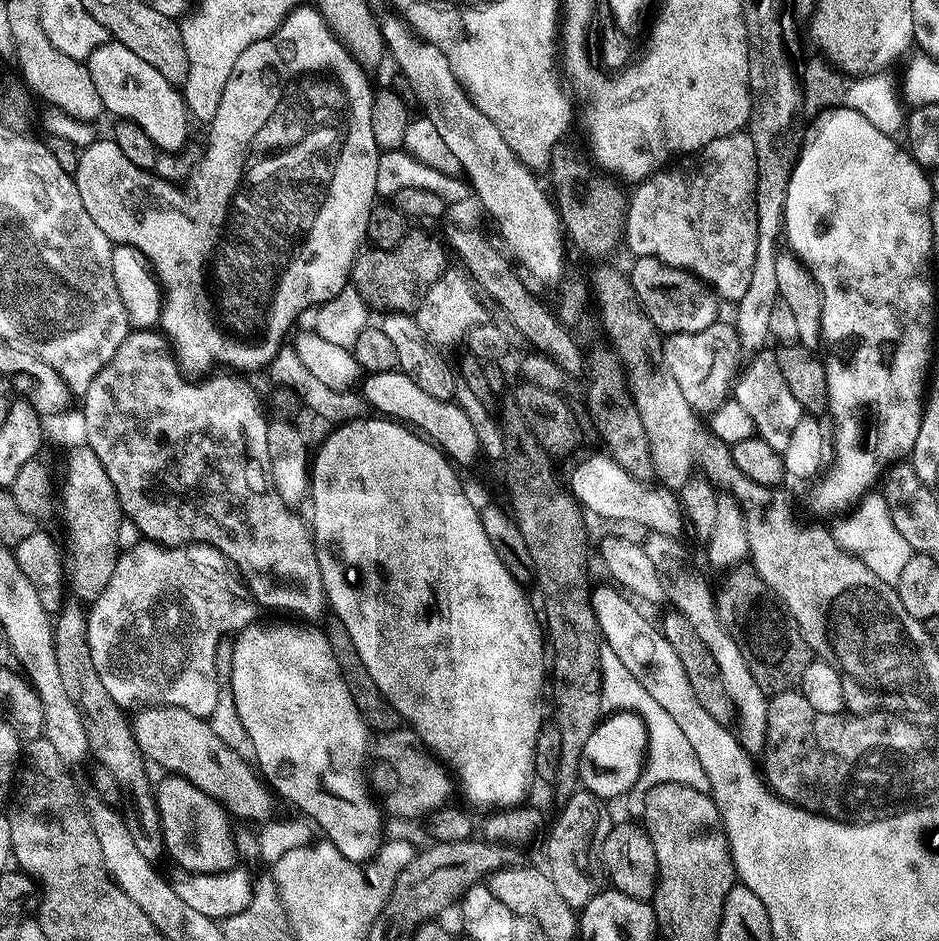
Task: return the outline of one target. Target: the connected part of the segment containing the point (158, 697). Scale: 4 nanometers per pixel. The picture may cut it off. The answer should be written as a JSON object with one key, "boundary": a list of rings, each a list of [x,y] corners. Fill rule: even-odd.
{"boundary":[[[153,542],[139,543],[133,548],[125,547],[117,556],[114,574],[110,574],[110,583],[106,586],[106,590],[102,590],[99,598],[91,601],[90,607],[87,609],[88,641],[90,642],[90,658],[94,658],[94,670],[98,670],[98,678],[102,678],[102,686],[106,686],[110,698],[114,698],[114,702],[119,708],[136,710],[141,706],[165,704],[166,706],[178,706],[182,710],[190,710],[190,714],[195,716],[211,717],[214,705],[218,702],[218,690],[220,689],[216,673],[216,651],[220,641],[229,634],[235,634],[253,623],[257,619],[258,605],[252,599],[248,585],[240,579],[236,569],[212,544],[165,546]]]}

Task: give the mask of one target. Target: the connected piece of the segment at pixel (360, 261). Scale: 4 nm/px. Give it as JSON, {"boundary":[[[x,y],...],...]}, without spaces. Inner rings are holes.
{"boundary":[[[410,230],[393,248],[369,247],[361,251],[352,263],[350,277],[351,287],[362,294],[369,309],[380,311],[380,314],[390,312],[415,313],[420,307],[422,298],[426,298],[426,290],[438,282],[440,275],[449,267],[450,261],[444,253],[444,248],[428,232]]]}

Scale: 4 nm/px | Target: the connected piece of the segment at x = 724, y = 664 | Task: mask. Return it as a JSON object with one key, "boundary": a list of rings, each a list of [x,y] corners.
{"boundary":[[[689,570],[682,576],[665,575],[662,579],[670,604],[672,600],[671,607],[675,611],[681,612],[689,620],[690,626],[694,626],[694,631],[698,633],[698,638],[702,638],[702,642],[706,645],[706,650],[710,650],[714,662],[718,662],[718,674],[722,674],[722,682],[726,685],[726,692],[730,694],[730,698],[736,706],[734,721],[736,739],[748,751],[749,756],[759,757],[763,753],[764,743],[766,742],[766,714],[768,713],[769,697],[766,695],[764,688],[758,686],[758,682],[754,682],[754,674],[750,674],[750,666],[746,666],[746,658],[742,658],[742,650],[738,650],[738,642],[734,642],[731,634],[722,626],[722,622],[716,613],[714,588],[708,585],[708,580],[702,573],[695,572],[695,570]]]}

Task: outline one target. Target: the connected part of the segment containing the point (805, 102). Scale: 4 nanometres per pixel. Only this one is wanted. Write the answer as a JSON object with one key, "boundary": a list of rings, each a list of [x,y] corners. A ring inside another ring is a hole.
{"boundary":[[[817,58],[802,68],[802,108],[805,113],[815,114],[826,108],[839,106],[858,110],[858,114],[868,117],[868,121],[882,134],[896,138],[906,128],[906,108],[902,103],[901,93],[892,85],[888,74],[874,76],[849,76],[835,68],[823,59]]]}

